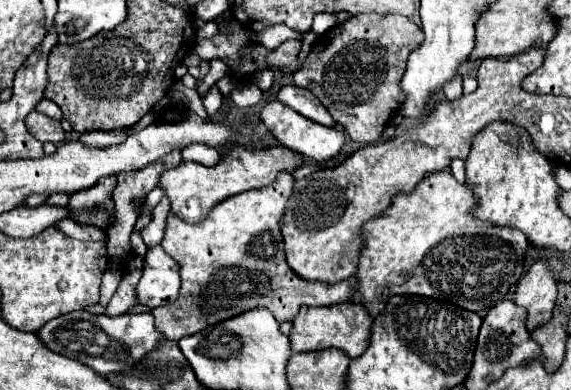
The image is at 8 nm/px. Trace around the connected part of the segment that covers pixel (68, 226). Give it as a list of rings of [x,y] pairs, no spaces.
[[[61,219],[61,223],[55,225],[59,231],[63,231],[65,235],[73,237],[73,239],[81,239],[81,241],[105,241],[107,237],[95,229],[95,227],[87,227],[87,225],[79,225],[71,219]]]

